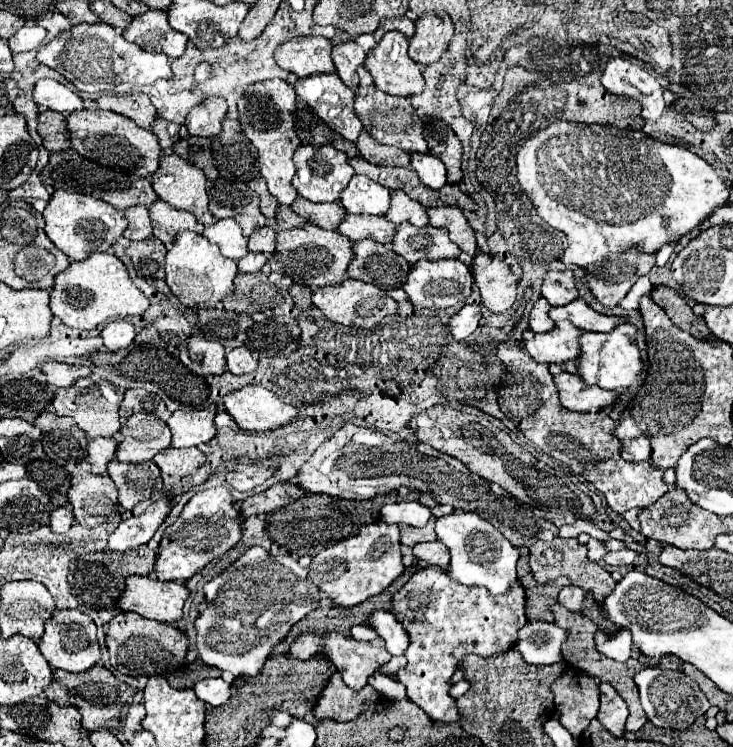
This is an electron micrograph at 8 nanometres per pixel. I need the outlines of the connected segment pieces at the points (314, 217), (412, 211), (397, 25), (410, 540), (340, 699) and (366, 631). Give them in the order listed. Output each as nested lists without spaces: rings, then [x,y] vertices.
[[[297,197],[295,203],[291,205],[291,209],[305,217],[307,221],[315,223],[317,227],[323,227],[323,229],[337,229],[339,223],[343,221],[345,217],[345,209],[339,205],[339,203],[329,203],[329,205],[315,205],[303,197]]]
[[[405,191],[391,193],[391,209],[385,213],[385,217],[395,225],[407,221],[415,227],[425,227],[429,223],[425,207],[419,205],[417,201],[413,201]]]
[[[405,15],[397,17],[397,19],[387,19],[387,21],[381,21],[381,25],[373,33],[373,37],[379,41],[389,31],[401,31],[405,37],[413,37],[415,35],[415,23],[409,17],[405,17]]]
[[[431,517],[429,523],[425,527],[401,527],[401,543],[403,545],[415,545],[415,543],[423,543],[423,541],[435,541],[435,521],[437,517]]]
[[[337,673],[331,675],[331,681],[327,683],[323,695],[319,697],[319,703],[315,707],[317,719],[339,719],[339,721],[351,721],[359,717],[369,707],[377,705],[381,701],[381,695],[367,683],[361,691],[353,691],[345,685],[343,677]]]
[[[355,625],[351,629],[351,637],[357,641],[373,641],[375,639],[375,631],[371,629],[371,625]]]

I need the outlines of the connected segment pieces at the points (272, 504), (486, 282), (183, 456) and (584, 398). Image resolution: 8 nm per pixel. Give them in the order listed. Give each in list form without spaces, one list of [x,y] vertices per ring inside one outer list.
[[[279,481],[279,483],[271,485],[267,491],[247,497],[239,505],[241,505],[243,517],[249,517],[249,515],[259,515],[259,513],[271,513],[305,495],[307,495],[307,489],[303,489],[301,485],[289,483],[289,481]]]
[[[477,251],[471,269],[485,307],[491,313],[509,311],[515,301],[515,289],[517,289],[517,279],[513,277],[511,269],[503,261],[485,255],[483,251]]]
[[[169,447],[163,453],[155,455],[153,461],[159,465],[159,469],[165,475],[187,477],[187,475],[193,475],[205,463],[205,455],[197,447],[191,447],[191,449]]]
[[[567,371],[555,375],[555,383],[559,385],[561,405],[571,411],[601,411],[621,403],[615,391],[601,389],[599,385],[585,385],[579,381],[579,375]]]

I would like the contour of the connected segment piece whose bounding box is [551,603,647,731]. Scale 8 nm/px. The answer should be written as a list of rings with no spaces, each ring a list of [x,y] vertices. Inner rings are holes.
[[[555,603],[555,605],[551,607],[551,611],[553,611],[555,621],[559,623],[559,627],[563,627],[563,629],[567,629],[567,631],[569,631],[567,645],[563,645],[563,655],[567,657],[567,663],[569,663],[569,665],[573,665],[573,667],[577,667],[577,669],[581,669],[581,671],[585,671],[585,673],[589,673],[589,675],[599,677],[599,679],[601,679],[601,681],[605,681],[605,683],[611,683],[611,685],[619,691],[619,695],[627,701],[627,705],[629,705],[627,729],[629,729],[629,731],[639,731],[639,729],[645,725],[647,717],[645,717],[645,713],[643,713],[643,707],[639,705],[639,693],[637,693],[637,687],[635,687],[633,677],[635,677],[635,673],[639,673],[639,671],[641,671],[641,669],[645,669],[647,665],[643,665],[643,663],[641,663],[641,661],[637,661],[637,659],[629,659],[629,661],[625,661],[625,663],[617,663],[617,661],[613,661],[613,659],[609,659],[609,657],[605,657],[605,655],[597,653],[595,643],[593,643],[591,619],[589,619],[589,617],[575,615],[575,613],[567,611],[561,603]]]

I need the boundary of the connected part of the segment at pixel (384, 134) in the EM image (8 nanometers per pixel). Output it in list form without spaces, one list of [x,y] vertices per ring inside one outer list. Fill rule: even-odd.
[[[359,67],[357,73],[359,73],[361,83],[355,91],[355,113],[359,121],[363,123],[365,131],[371,133],[377,143],[393,145],[405,153],[429,153],[427,141],[423,137],[423,121],[417,117],[411,103],[403,97],[393,97],[393,95],[379,91],[373,83],[371,73],[365,67]]]

